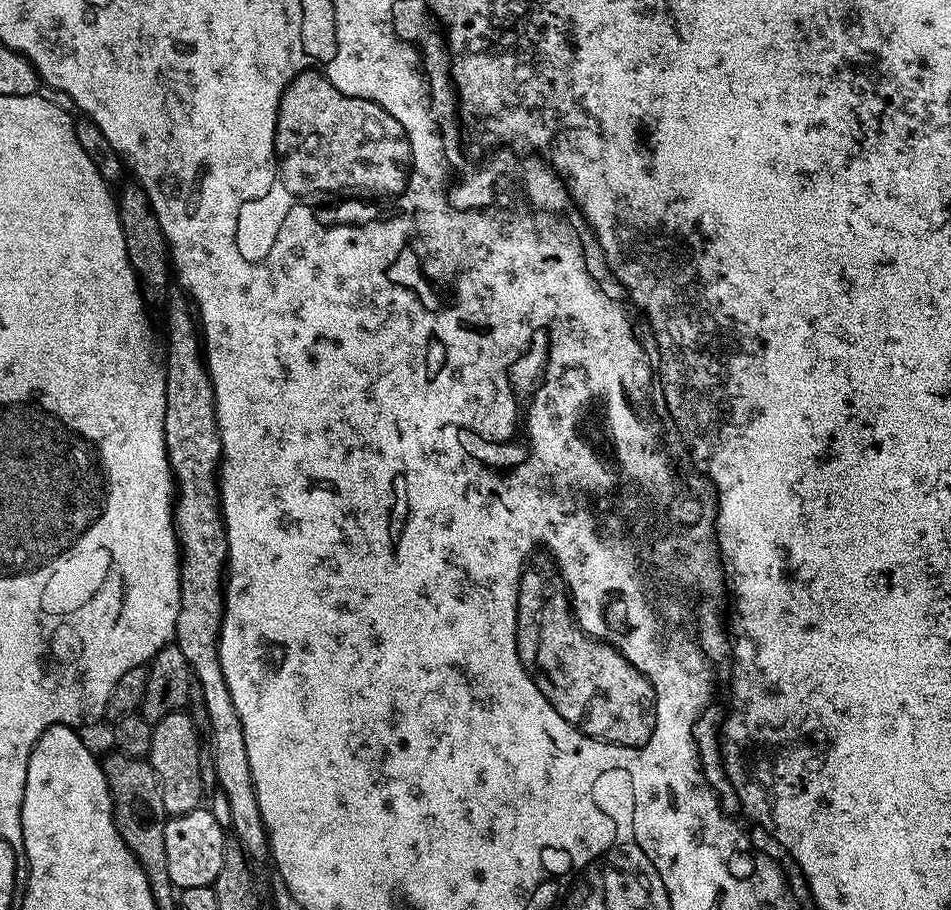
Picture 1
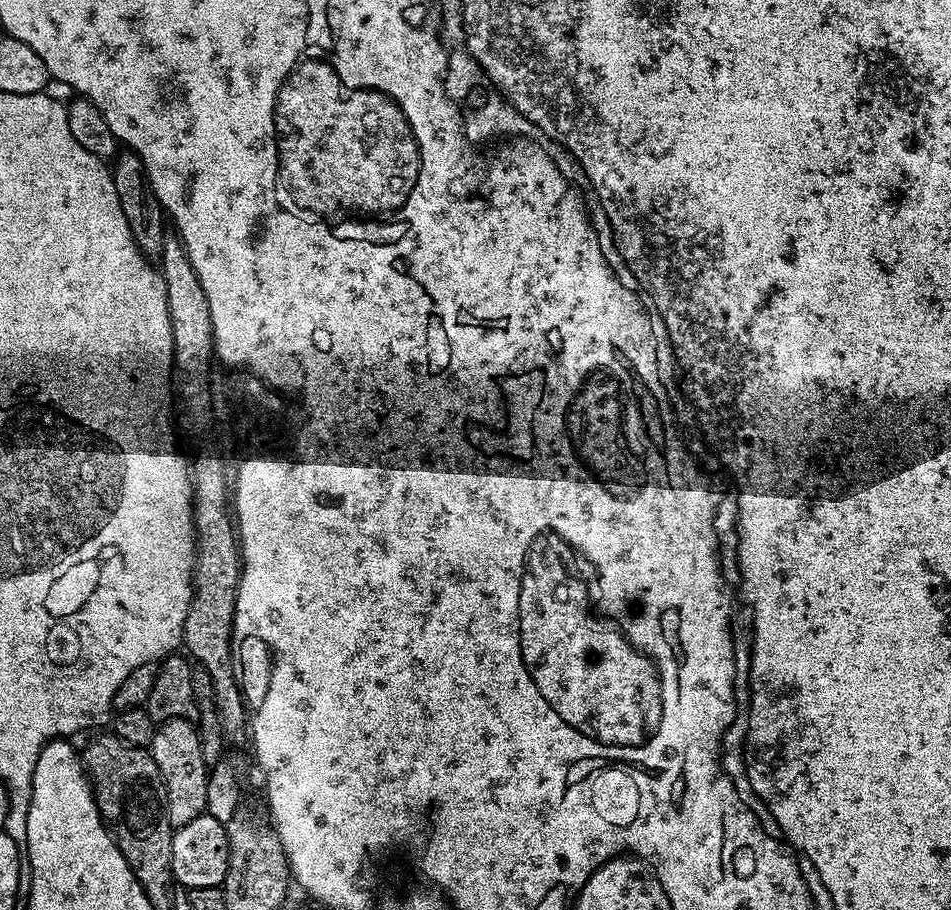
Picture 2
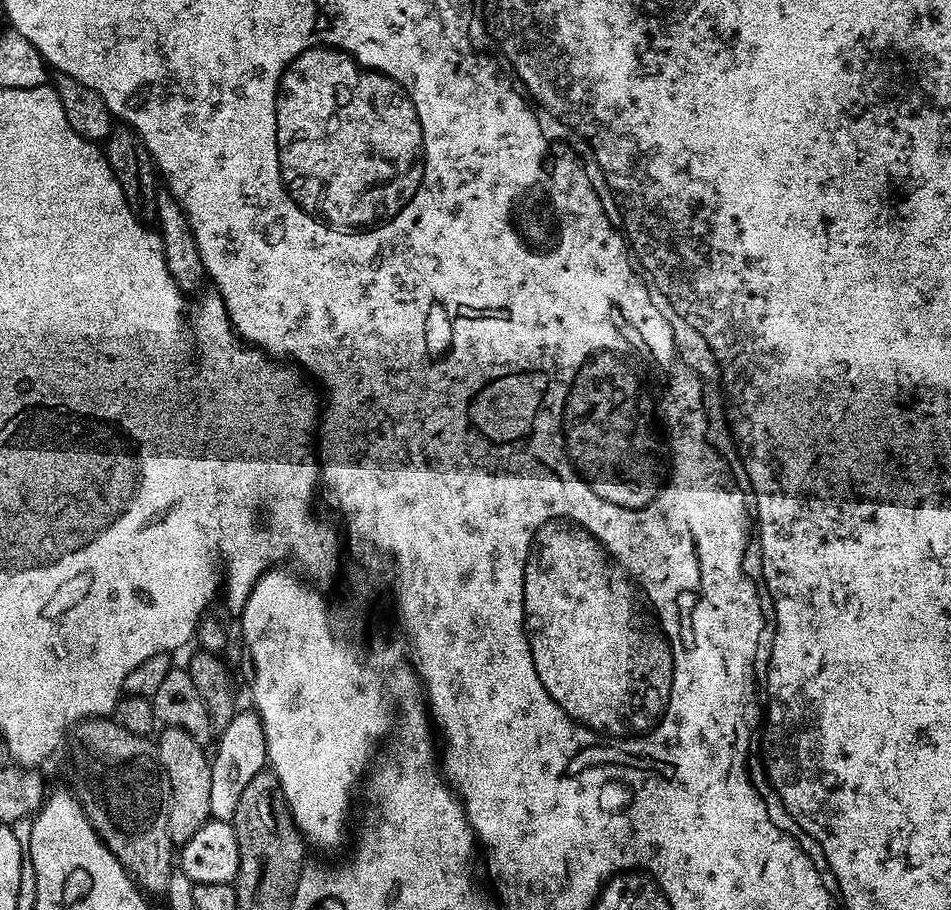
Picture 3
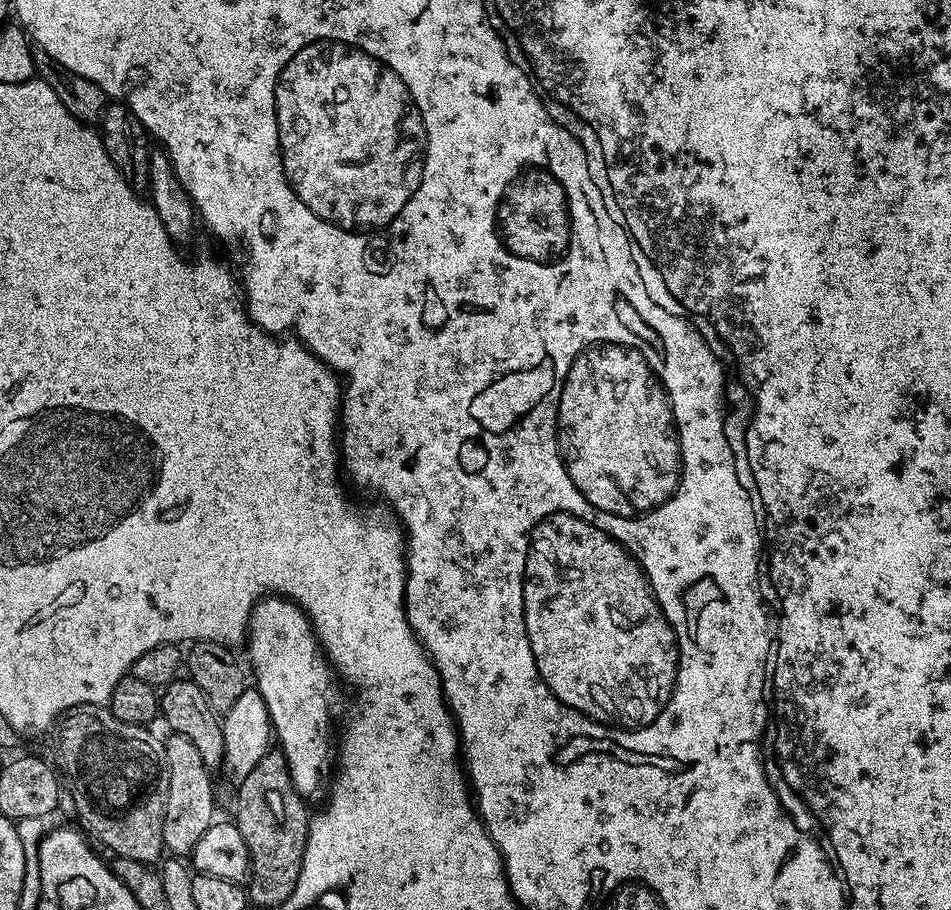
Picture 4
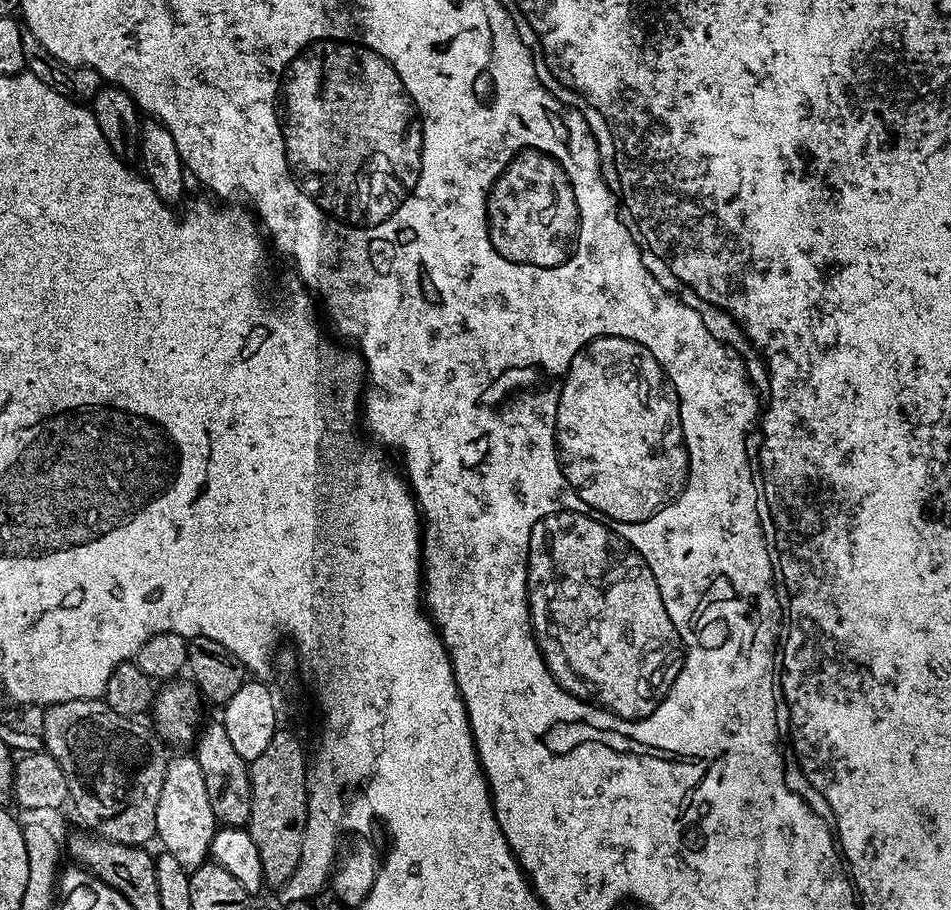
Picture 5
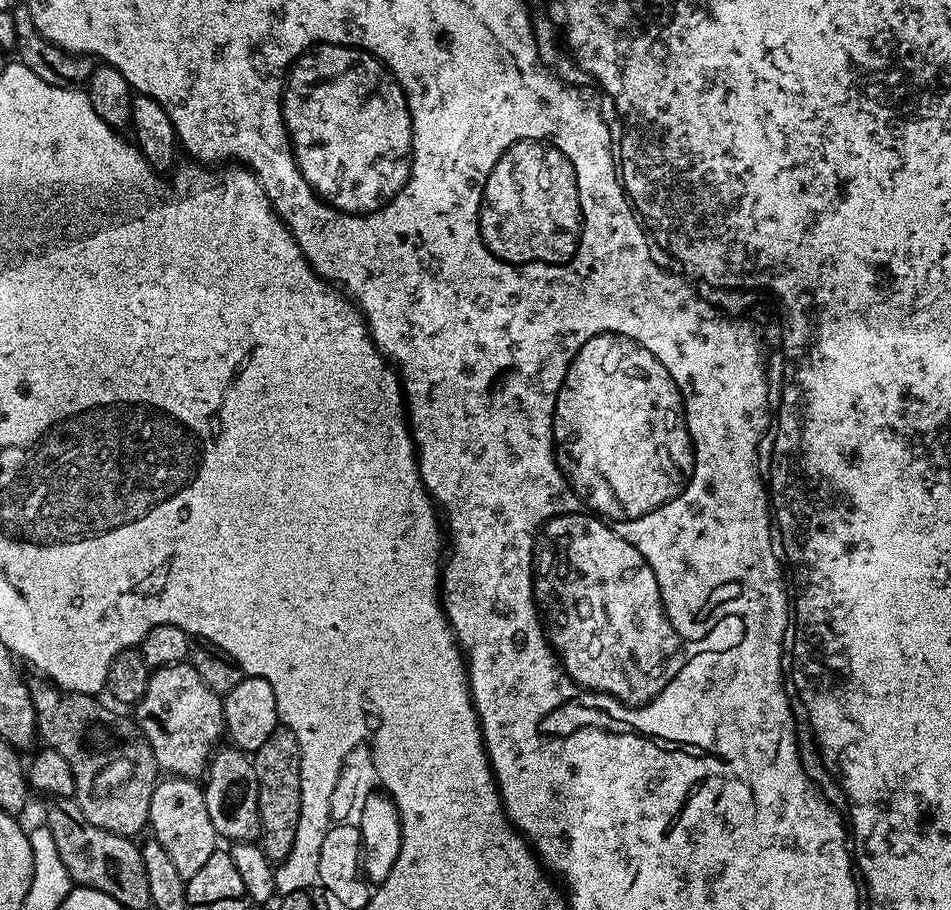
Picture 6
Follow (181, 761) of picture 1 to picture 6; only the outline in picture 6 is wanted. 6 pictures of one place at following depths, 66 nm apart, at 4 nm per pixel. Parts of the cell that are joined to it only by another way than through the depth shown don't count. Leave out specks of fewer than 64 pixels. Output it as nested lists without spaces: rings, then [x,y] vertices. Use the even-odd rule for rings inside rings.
[[[165,775],[153,790],[147,827],[152,830],[151,835],[160,843],[162,850],[170,854],[174,867],[185,882],[208,861],[210,854],[218,850],[214,822],[210,822],[210,814],[206,814],[204,790],[195,779]]]

